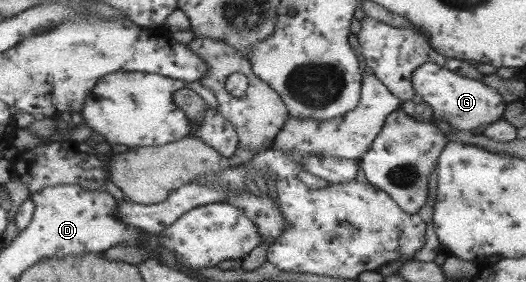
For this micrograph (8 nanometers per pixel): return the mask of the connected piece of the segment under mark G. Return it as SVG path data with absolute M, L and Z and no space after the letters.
M434 63L420 65L412 73L413 90L422 97L423 104L427 103L434 112L434 117L446 121L460 131L472 131L481 125L487 126L502 120L504 109L508 105L496 87L456 73Z

